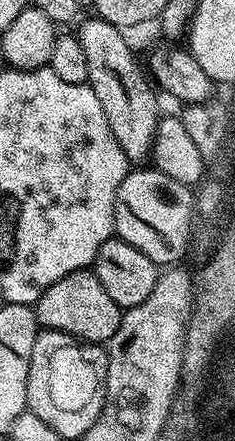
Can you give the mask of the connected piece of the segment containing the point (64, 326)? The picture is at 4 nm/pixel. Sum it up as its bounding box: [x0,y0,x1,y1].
[36,270,123,344]

